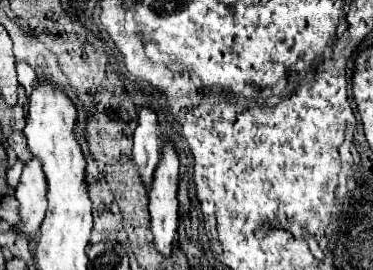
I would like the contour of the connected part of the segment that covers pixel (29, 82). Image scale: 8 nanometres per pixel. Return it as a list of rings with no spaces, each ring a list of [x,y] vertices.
[[[17,63],[17,75],[19,75],[19,83],[25,87],[27,99],[29,99],[31,91],[33,91],[33,85],[37,83],[37,75],[27,63]]]

